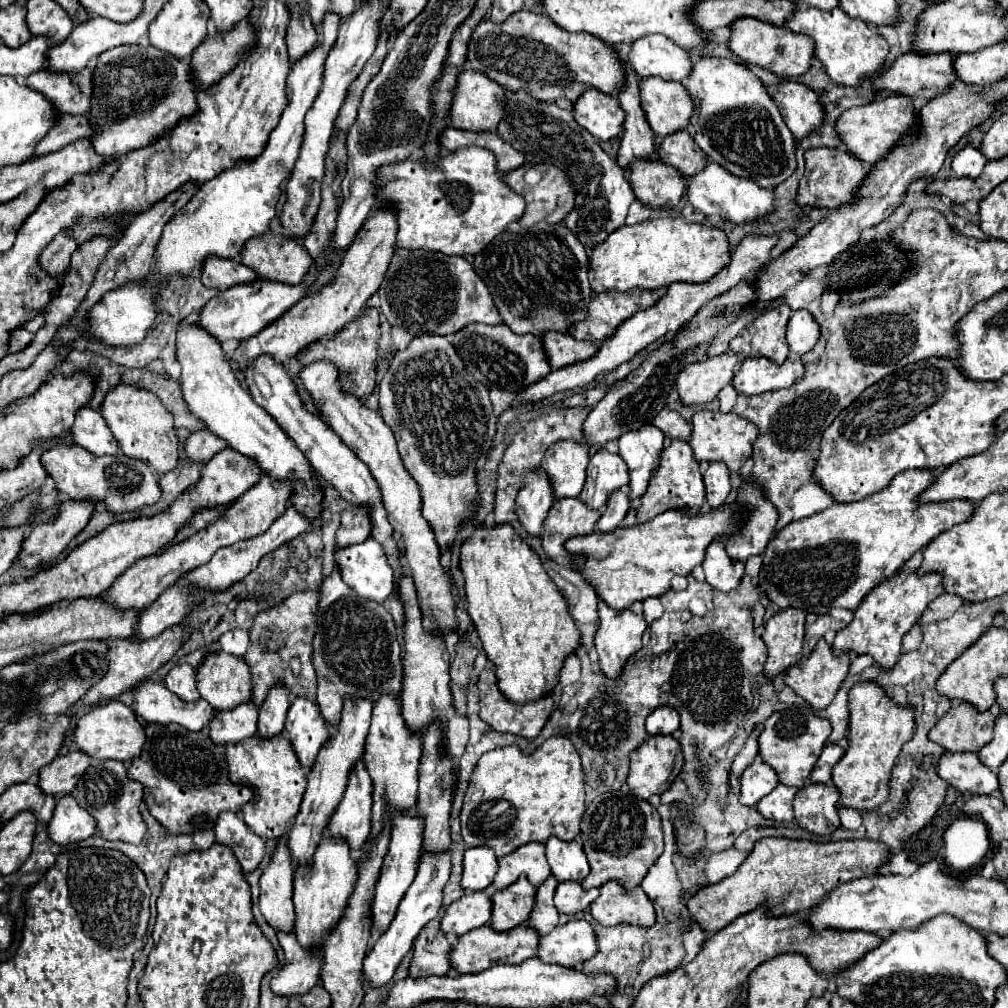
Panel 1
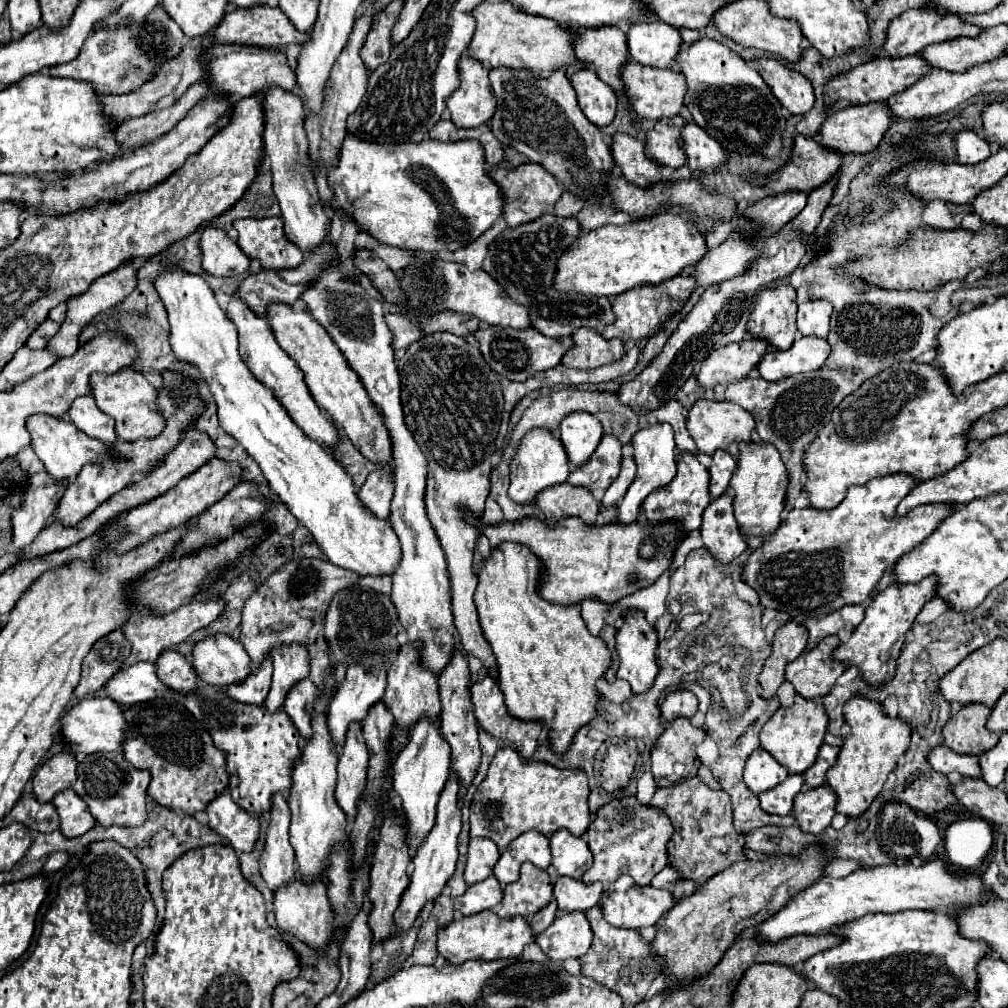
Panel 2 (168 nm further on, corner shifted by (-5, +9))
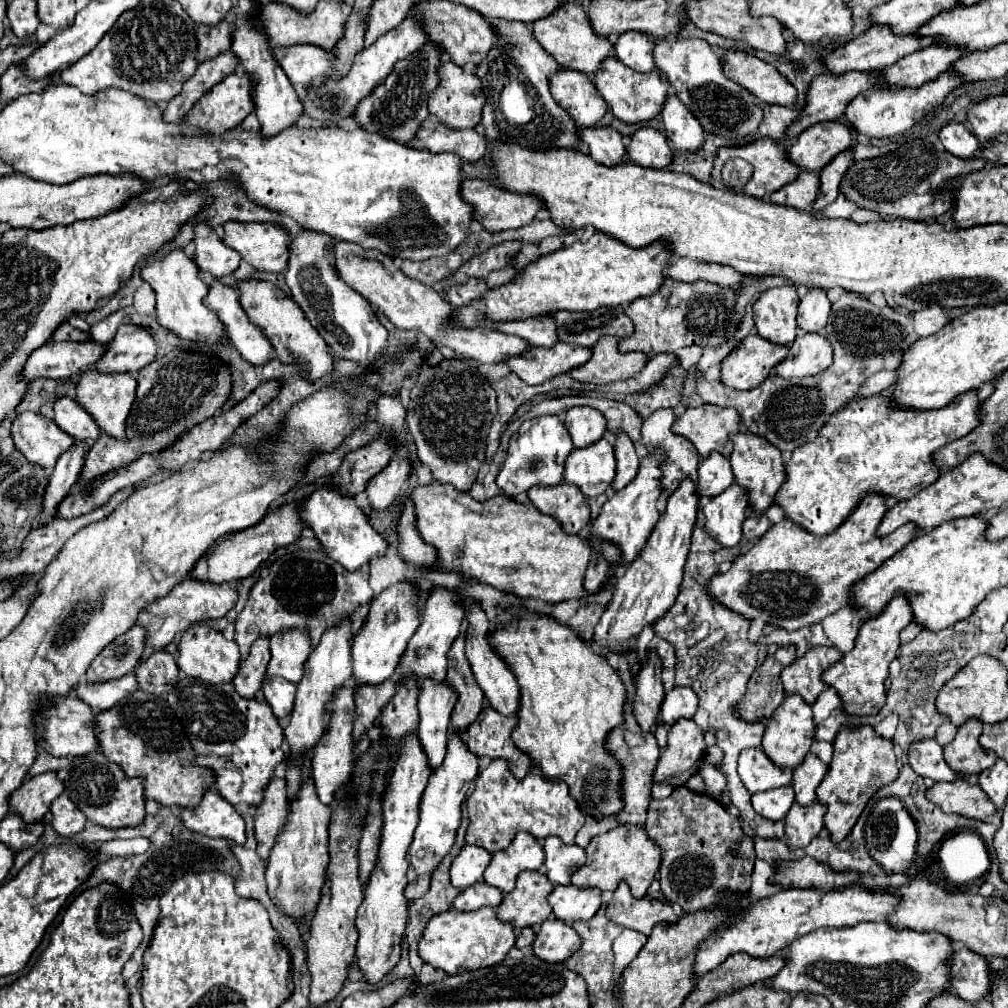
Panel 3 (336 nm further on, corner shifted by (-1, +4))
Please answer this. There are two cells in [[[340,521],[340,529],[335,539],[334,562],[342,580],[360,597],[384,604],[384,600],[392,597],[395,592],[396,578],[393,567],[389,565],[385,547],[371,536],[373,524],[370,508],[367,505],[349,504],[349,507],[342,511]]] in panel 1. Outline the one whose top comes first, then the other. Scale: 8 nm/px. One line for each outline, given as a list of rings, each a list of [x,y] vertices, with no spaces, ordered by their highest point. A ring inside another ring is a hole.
[[[349,504],[349,507],[342,511],[340,521],[340,529],[336,533],[335,550],[363,543],[371,537],[373,524],[370,508],[367,505]]]
[[[368,537],[363,543],[335,550],[334,562],[340,571],[342,580],[352,587],[360,597],[371,599],[375,603],[384,604],[386,598],[395,592],[396,578],[393,567],[389,565],[385,547],[374,538]]]

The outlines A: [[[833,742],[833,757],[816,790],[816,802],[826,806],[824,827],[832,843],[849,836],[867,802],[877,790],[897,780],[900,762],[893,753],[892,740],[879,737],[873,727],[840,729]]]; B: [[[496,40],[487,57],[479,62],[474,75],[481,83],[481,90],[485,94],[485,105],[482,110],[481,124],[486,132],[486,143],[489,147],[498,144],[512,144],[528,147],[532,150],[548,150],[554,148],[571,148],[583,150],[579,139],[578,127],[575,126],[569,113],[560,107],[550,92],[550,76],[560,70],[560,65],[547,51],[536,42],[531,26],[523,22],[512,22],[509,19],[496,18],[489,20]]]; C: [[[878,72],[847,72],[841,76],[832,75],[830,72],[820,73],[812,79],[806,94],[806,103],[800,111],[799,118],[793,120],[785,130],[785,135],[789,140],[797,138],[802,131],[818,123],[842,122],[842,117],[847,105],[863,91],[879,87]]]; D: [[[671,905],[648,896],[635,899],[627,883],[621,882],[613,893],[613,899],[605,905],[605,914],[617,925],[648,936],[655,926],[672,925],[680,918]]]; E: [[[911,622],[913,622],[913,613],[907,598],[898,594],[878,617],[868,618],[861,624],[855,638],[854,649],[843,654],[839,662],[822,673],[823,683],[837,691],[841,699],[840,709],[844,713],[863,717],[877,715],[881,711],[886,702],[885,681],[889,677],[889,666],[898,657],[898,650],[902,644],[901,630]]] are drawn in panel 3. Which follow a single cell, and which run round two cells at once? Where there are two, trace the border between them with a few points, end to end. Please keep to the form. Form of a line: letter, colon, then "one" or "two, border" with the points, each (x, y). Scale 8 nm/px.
A: one
B: one
C: one
D: one
E: one

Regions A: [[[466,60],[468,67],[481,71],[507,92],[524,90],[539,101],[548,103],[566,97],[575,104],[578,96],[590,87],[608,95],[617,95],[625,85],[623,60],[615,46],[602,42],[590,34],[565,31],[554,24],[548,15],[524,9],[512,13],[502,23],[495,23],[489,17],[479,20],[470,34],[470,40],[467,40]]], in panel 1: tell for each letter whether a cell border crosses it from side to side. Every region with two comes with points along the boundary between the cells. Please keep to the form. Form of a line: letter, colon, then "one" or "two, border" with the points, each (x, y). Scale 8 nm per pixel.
A: one

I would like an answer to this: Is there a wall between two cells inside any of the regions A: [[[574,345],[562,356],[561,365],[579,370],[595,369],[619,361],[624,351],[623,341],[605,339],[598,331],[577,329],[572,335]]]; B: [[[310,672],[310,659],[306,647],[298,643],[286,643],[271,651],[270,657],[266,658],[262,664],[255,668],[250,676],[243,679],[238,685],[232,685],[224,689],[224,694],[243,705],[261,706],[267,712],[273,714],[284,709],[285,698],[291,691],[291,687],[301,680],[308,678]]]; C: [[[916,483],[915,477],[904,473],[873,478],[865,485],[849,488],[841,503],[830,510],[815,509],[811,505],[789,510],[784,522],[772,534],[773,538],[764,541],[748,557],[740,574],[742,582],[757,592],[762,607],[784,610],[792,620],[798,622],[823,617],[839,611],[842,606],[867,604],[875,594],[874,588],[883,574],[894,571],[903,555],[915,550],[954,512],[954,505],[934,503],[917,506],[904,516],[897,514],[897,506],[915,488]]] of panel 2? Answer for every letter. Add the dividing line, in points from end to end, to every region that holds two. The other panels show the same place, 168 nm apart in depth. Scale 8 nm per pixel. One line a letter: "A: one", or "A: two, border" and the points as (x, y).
A: one
B: two, border (270, 657), (271, 680), (268, 693), (263, 702), (264, 704)
C: one

